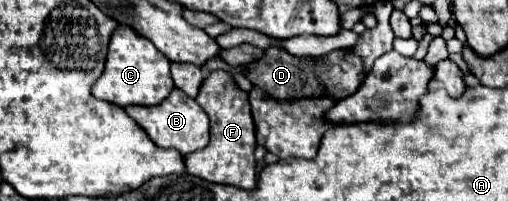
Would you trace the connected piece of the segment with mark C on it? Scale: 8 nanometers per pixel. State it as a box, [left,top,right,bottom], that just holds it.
[92,26,172,106]

